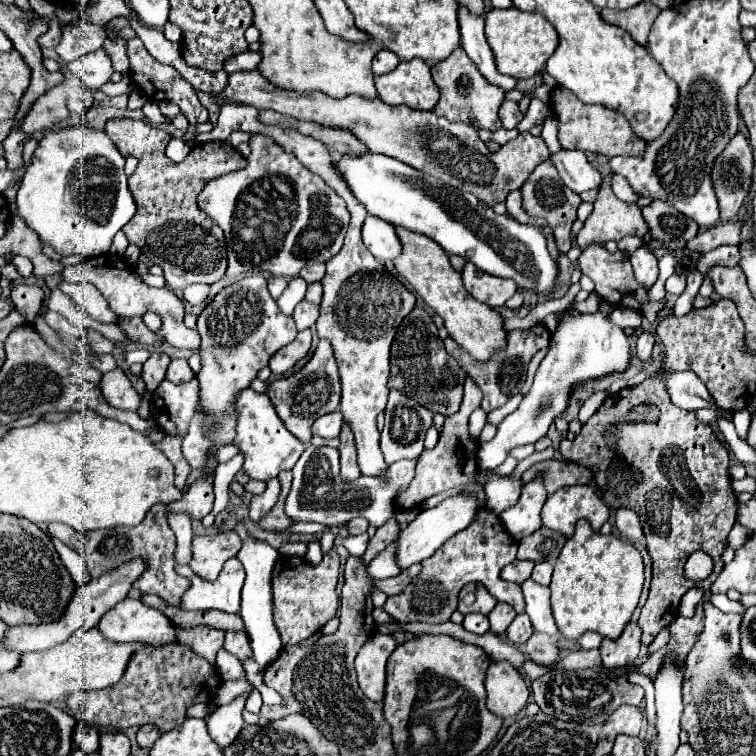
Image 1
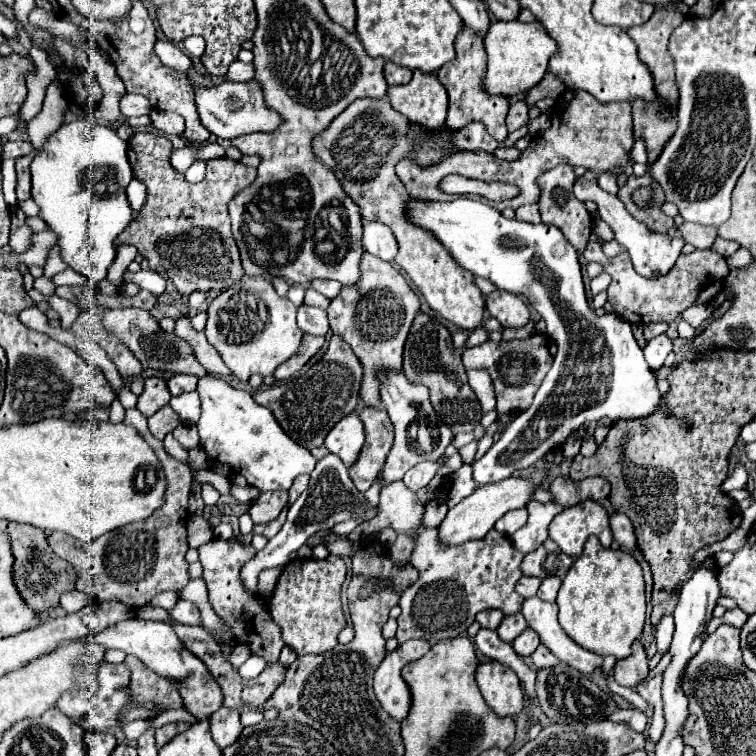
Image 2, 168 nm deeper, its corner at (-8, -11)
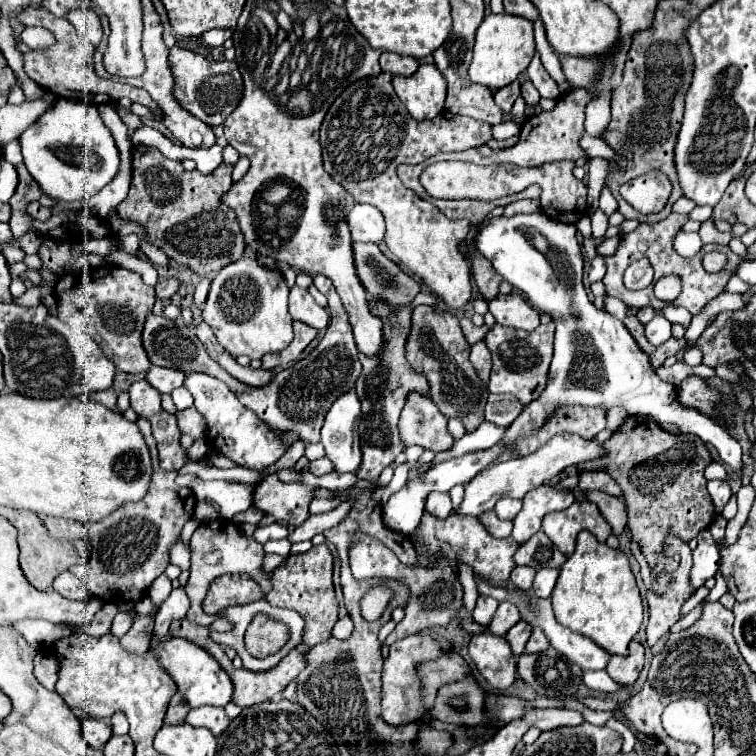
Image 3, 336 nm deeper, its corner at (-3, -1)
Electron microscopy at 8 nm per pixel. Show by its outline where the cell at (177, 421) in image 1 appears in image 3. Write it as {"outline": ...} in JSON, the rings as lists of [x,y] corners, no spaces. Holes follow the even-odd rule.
{"outline":[[[185,386],[175,388],[171,392],[171,396],[173,396],[173,402],[175,402],[177,410],[185,410],[185,408],[191,408],[193,406],[193,396],[191,396],[191,392]]]}

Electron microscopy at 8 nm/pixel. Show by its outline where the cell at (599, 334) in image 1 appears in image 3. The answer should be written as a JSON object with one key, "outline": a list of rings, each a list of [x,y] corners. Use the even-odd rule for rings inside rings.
{"outline":[[[543,212],[515,214],[511,218],[487,216],[473,226],[475,250],[491,262],[497,274],[521,290],[533,308],[549,314],[555,322],[555,352],[549,366],[547,386],[539,398],[529,402],[517,420],[505,428],[503,438],[495,446],[435,464],[423,478],[411,478],[403,490],[395,492],[383,506],[383,522],[387,528],[399,534],[413,532],[429,492],[449,492],[455,484],[467,484],[475,474],[511,452],[519,438],[537,434],[547,424],[547,418],[563,406],[597,406],[605,410],[621,406],[627,414],[651,416],[659,424],[675,424],[681,434],[697,434],[703,442],[711,442],[719,450],[721,460],[733,468],[733,474],[741,476],[743,464],[739,442],[697,408],[683,406],[677,398],[677,388],[655,374],[649,356],[637,346],[625,324],[589,302],[581,282],[583,256],[575,232],[573,224],[555,222]]]}

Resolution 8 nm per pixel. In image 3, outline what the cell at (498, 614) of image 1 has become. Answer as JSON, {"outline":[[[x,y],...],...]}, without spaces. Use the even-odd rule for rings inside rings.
{"outline":[[[501,602],[497,608],[497,614],[493,616],[493,620],[489,624],[489,632],[495,636],[505,636],[507,630],[511,626],[515,626],[519,620],[521,620],[521,616],[519,616],[517,606],[511,602]]]}

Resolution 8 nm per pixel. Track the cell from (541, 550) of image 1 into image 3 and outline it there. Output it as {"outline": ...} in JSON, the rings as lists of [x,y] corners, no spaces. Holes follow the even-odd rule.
{"outline":[[[539,530],[525,544],[519,546],[513,560],[519,566],[531,566],[535,570],[541,570],[559,568],[567,560],[567,556],[549,540],[549,536],[543,530]]]}

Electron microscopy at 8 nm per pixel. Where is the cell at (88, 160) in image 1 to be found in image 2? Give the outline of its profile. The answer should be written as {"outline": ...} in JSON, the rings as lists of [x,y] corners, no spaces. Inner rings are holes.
{"outline":[[[74,120],[50,134],[30,164],[32,198],[40,206],[40,218],[58,234],[64,262],[90,284],[106,278],[116,256],[114,240],[134,220],[126,200],[126,186],[134,178],[126,148],[112,128]]]}

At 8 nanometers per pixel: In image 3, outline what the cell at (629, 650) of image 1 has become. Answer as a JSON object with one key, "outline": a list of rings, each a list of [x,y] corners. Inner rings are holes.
{"outline":[[[633,640],[629,644],[629,654],[611,656],[605,670],[619,684],[633,684],[639,678],[641,668],[643,668],[643,646],[639,640]]]}

